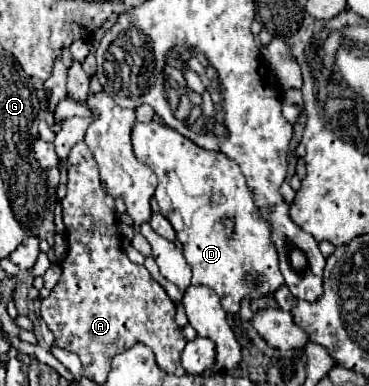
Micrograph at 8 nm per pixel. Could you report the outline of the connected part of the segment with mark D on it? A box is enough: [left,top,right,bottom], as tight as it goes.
[131,121,285,313]

